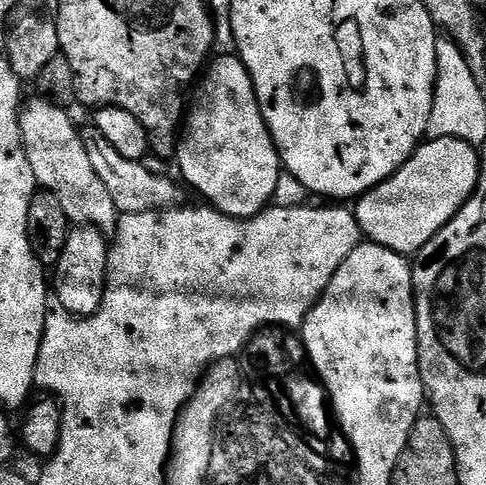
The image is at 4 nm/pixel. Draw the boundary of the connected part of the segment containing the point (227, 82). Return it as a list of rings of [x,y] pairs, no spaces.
[[[230,52],[210,61],[196,88],[192,93],[193,100],[191,96],[187,104],[175,153],[175,161],[181,167],[180,179],[186,185],[189,183],[199,195],[206,196],[209,199],[206,201],[225,216],[248,218],[264,212],[273,199],[275,182],[283,171],[283,165],[265,125],[250,72],[243,66],[241,58]]]

